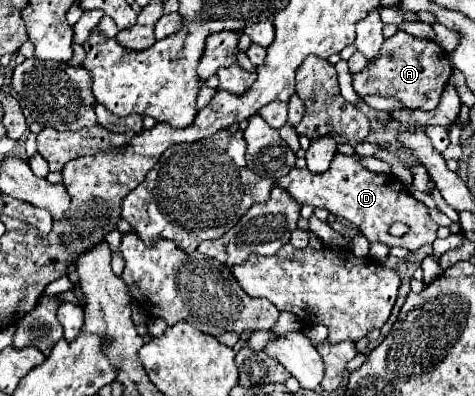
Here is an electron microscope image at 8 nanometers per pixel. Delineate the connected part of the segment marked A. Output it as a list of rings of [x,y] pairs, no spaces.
[[[403,30],[387,38],[371,66],[353,76],[353,88],[359,96],[393,96],[407,108],[435,110],[451,76],[447,52],[433,40],[415,38]]]

